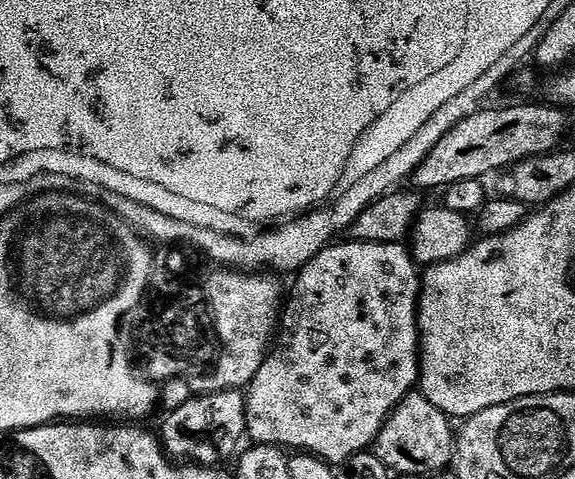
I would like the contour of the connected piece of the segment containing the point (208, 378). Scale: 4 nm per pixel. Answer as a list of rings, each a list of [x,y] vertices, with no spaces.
[[[230,269],[215,271],[210,277],[208,274],[205,286],[210,296],[210,310],[217,329],[221,329],[221,339],[225,341],[225,357],[221,357],[221,365],[213,363],[204,370],[201,381],[189,382],[195,395],[246,388],[265,362],[283,311],[283,289],[281,293],[274,276]]]

